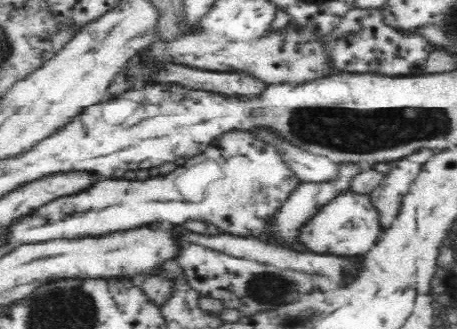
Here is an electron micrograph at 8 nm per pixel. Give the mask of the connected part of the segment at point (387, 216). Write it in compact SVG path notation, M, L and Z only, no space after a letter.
M418 148L384 167L381 183L370 194L373 204L379 210L383 228L397 215L397 207L401 206L402 198L408 191L407 185L413 181L413 175L417 175L430 151L429 148Z

